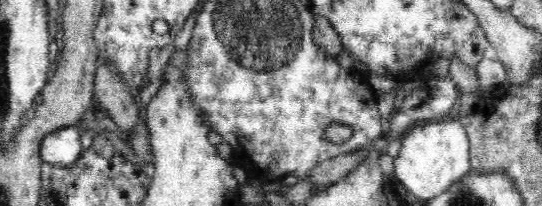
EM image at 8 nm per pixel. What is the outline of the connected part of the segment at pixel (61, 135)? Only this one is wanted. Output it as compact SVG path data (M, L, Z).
M75 126L57 128L48 132L40 141L41 161L53 166L66 166L76 159L85 149L81 145L80 130Z

